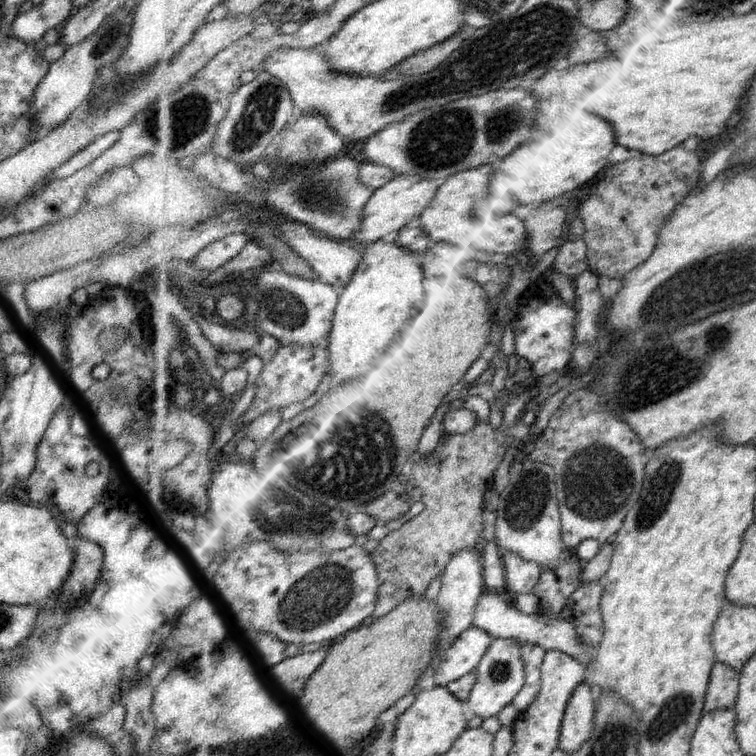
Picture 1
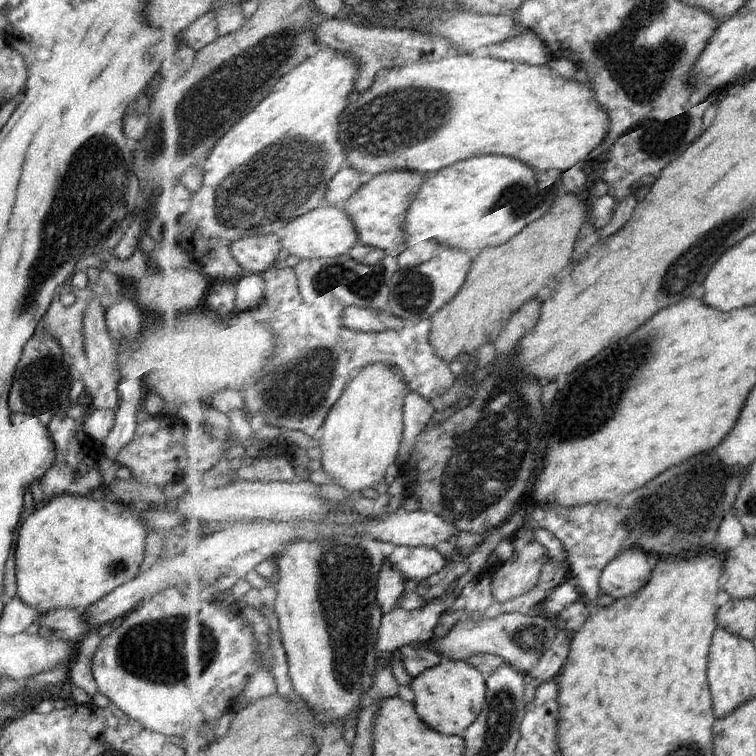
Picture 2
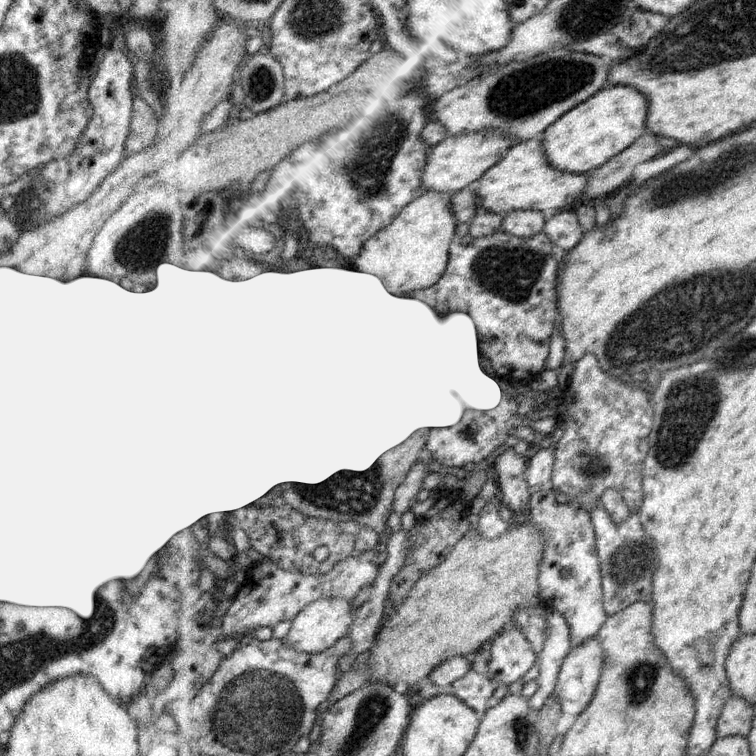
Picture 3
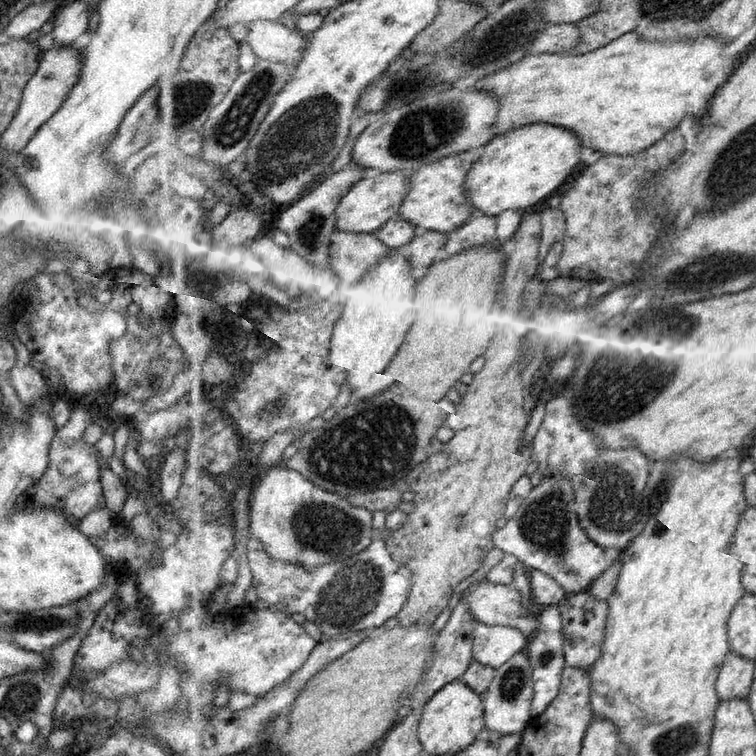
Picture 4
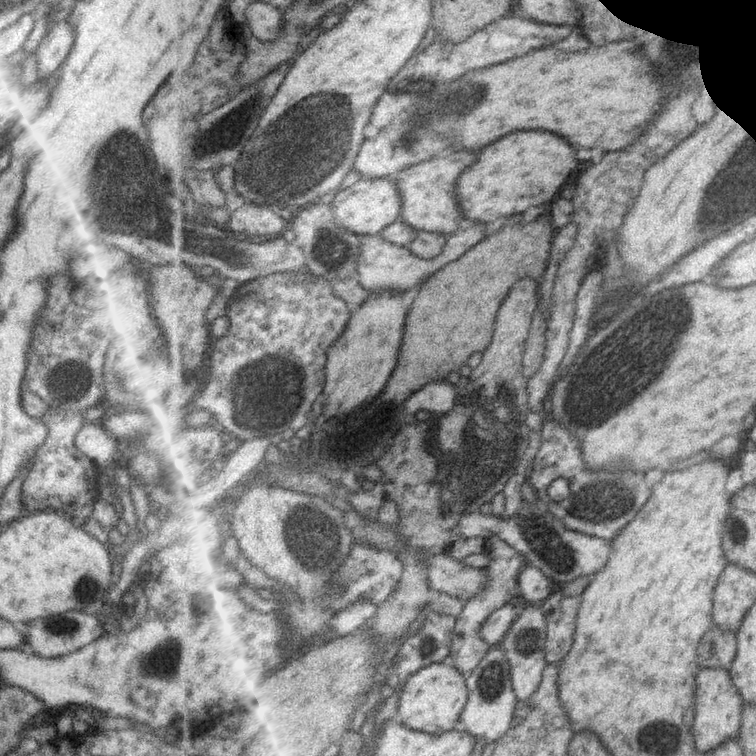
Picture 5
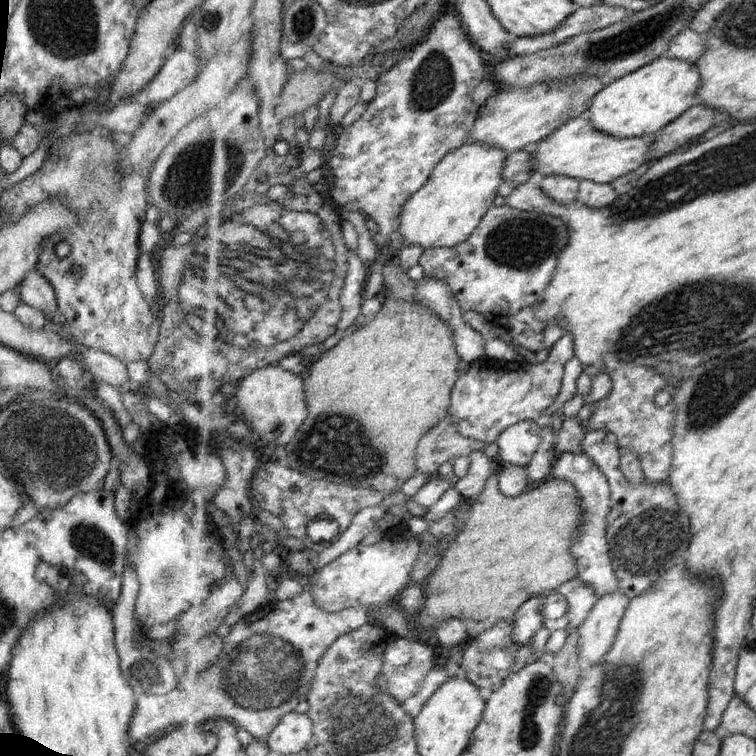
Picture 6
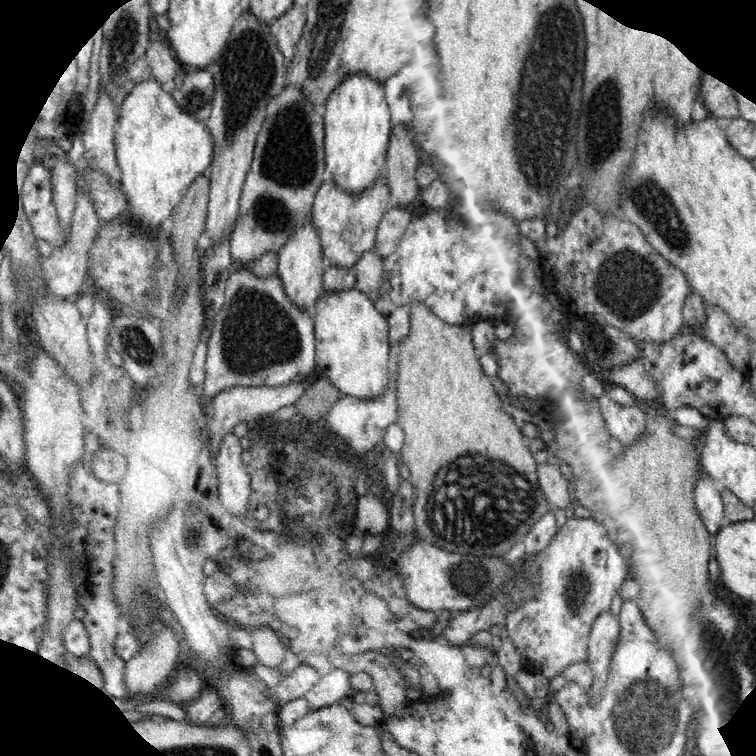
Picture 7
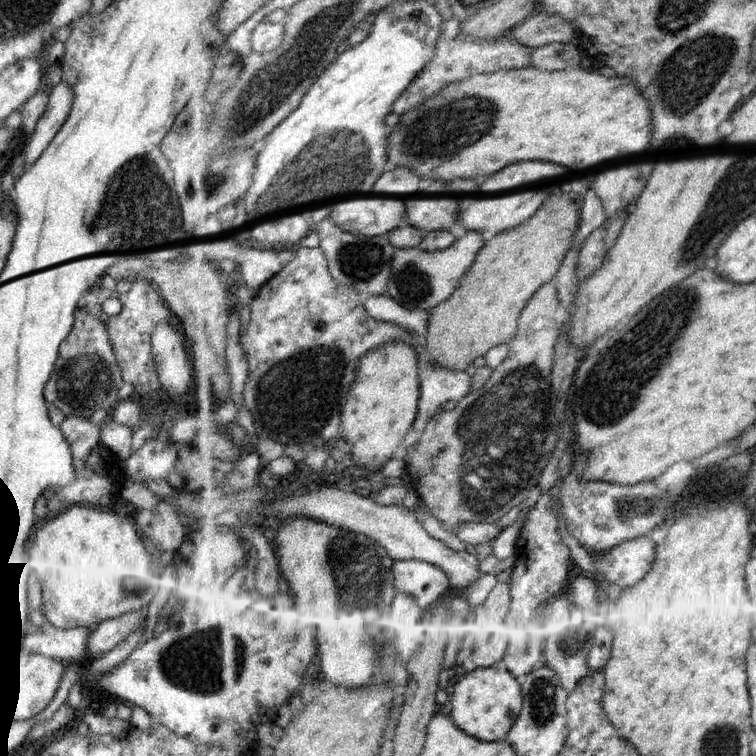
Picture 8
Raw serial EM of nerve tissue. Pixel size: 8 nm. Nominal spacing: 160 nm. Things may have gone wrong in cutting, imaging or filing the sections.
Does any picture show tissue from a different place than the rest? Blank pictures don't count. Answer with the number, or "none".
none

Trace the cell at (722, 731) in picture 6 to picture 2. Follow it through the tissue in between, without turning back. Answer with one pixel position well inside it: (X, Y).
(741, 617)

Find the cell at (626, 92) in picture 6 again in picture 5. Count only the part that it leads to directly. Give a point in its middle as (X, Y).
(527, 169)

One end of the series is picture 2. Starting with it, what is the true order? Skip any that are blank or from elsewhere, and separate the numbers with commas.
2, 8, 5, 4, 1, 7, 3, 6

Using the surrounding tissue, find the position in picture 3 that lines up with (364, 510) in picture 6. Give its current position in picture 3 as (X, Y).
(351, 545)

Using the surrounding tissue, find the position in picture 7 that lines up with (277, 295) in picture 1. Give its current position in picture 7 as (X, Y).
(305, 435)

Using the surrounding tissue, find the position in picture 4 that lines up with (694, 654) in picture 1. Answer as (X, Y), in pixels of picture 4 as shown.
(710, 658)

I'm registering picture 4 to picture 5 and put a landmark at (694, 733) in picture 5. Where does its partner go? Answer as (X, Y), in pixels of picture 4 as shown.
(711, 745)

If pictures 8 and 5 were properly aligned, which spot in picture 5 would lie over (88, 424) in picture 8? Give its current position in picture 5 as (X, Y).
(68, 428)

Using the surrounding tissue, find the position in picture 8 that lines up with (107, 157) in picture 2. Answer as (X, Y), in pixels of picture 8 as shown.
(137, 180)

